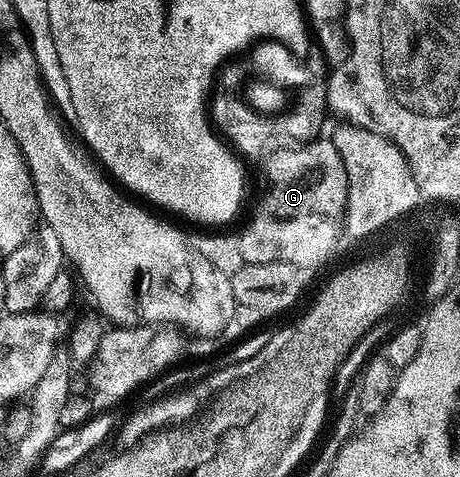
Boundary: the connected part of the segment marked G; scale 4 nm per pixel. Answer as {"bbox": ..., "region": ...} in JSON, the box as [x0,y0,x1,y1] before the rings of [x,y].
{"bbox":[240,139,347,271],"region":[[[314,139],[294,151],[277,151],[263,163],[269,190],[257,205],[253,218],[245,230],[240,230],[240,254],[246,265],[251,263],[291,263],[300,269],[312,271],[333,253],[337,240],[343,237],[345,204],[347,203],[347,171],[343,159],[332,140]]]}

